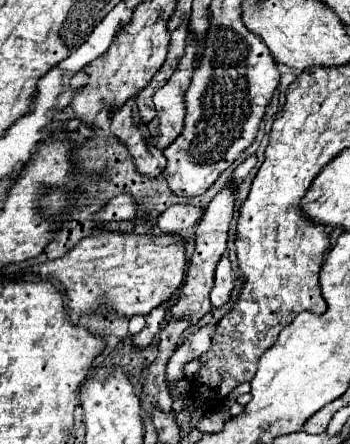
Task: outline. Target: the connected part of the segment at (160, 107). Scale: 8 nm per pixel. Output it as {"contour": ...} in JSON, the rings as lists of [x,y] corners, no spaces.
{"contour":[[[188,31],[184,57],[180,59],[176,71],[166,81],[166,85],[154,93],[156,117],[148,123],[148,127],[152,143],[156,143],[156,147],[160,149],[168,147],[168,143],[172,143],[172,139],[176,139],[176,135],[182,131],[186,115],[184,87],[188,87],[188,79],[192,77],[194,61],[196,61],[196,37]]]}

